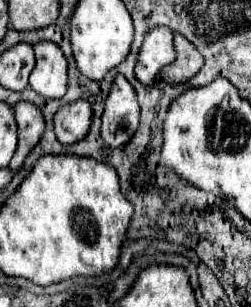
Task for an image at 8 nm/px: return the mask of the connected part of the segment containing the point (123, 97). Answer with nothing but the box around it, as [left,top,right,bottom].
[101,74,139,148]

